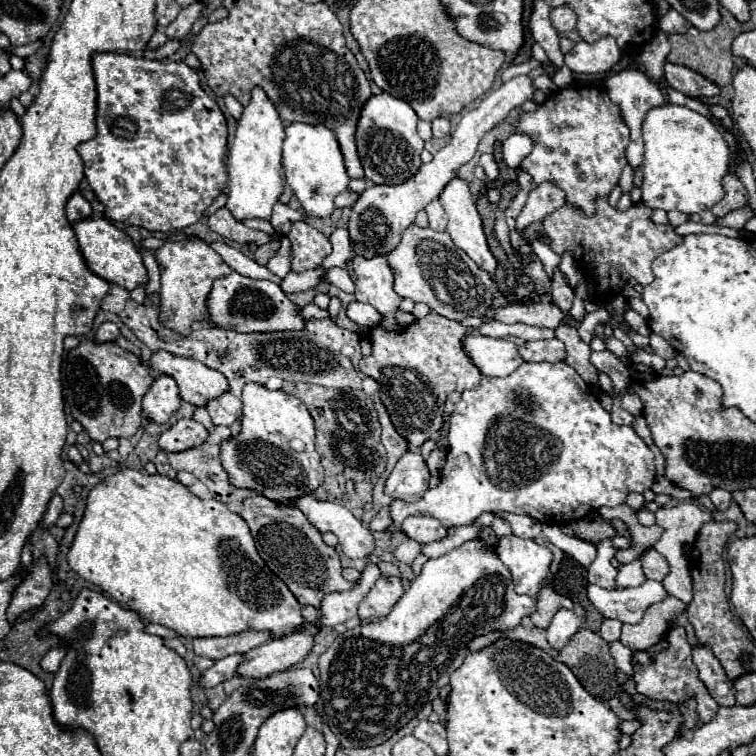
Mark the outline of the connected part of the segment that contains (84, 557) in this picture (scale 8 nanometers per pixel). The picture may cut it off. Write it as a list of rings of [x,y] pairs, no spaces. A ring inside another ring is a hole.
[[[121,469],[119,473],[99,481],[87,497],[87,507],[85,507],[83,519],[79,523],[77,535],[73,539],[73,545],[67,553],[67,561],[79,577],[83,577],[85,581],[97,585],[101,591],[109,593],[111,599],[115,599],[117,603],[127,605],[129,609],[137,611],[149,623],[161,623],[165,627],[175,629],[181,637],[191,637],[191,639],[193,637],[217,637],[217,635],[241,633],[241,631],[247,631],[247,629],[267,629],[267,631],[273,633],[273,637],[283,637],[287,633],[297,631],[299,625],[303,623],[299,601],[289,591],[289,587],[259,557],[255,541],[253,541],[251,531],[249,531],[249,525],[237,513],[229,511],[229,507],[225,503],[221,503],[217,499],[199,499],[183,483],[179,483],[175,479],[169,479],[167,475],[145,475],[145,473],[135,471],[135,469]]]

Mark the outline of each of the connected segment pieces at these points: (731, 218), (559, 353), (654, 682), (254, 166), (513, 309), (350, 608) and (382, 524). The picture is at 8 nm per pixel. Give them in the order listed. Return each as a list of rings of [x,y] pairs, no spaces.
[[[745,205],[745,207],[741,207],[741,209],[737,209],[737,211],[731,211],[729,215],[717,219],[717,223],[719,223],[719,225],[725,225],[725,227],[733,227],[733,229],[743,229],[743,225],[745,225],[753,215],[755,215],[753,209],[751,209],[749,205]]]
[[[559,339],[531,341],[519,347],[519,355],[523,361],[563,361],[565,345]]]
[[[675,625],[671,631],[667,631],[665,641],[669,643],[665,651],[659,651],[651,655],[649,651],[637,651],[633,655],[633,681],[637,687],[637,693],[657,699],[657,701],[671,701],[671,703],[683,703],[685,699],[695,699],[697,701],[697,715],[703,723],[711,721],[719,709],[715,699],[709,695],[705,683],[701,683],[697,675],[697,667],[691,661],[691,645],[687,641],[687,633],[683,627]]]
[[[261,87],[251,91],[251,101],[245,105],[245,111],[237,123],[237,133],[227,157],[227,173],[229,173],[229,201],[227,209],[233,213],[235,219],[243,221],[247,217],[261,217],[269,219],[271,209],[277,203],[283,191],[281,179],[281,147],[285,141],[285,125],[265,95]]]
[[[533,303],[533,305],[507,305],[497,307],[493,313],[495,321],[501,323],[527,323],[535,327],[557,329],[559,325],[579,327],[581,319],[575,319],[571,313],[559,309],[555,303]]]
[[[367,565],[361,579],[355,583],[349,591],[337,591],[323,597],[319,613],[317,613],[317,627],[335,627],[339,623],[345,623],[347,619],[357,615],[357,607],[361,599],[369,593],[373,583],[379,579],[377,565]]]
[[[381,509],[381,511],[373,517],[373,521],[369,523],[369,529],[371,529],[371,531],[385,531],[389,525],[391,525],[391,517],[389,517],[387,509]]]

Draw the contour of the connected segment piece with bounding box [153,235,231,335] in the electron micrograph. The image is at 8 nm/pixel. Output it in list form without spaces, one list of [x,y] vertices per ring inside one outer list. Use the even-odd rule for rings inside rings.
[[[191,235],[183,241],[165,241],[161,249],[153,251],[155,259],[161,269],[161,323],[165,327],[171,327],[183,335],[191,331],[193,321],[207,321],[207,307],[205,299],[211,291],[211,285],[215,277],[223,277],[231,273],[231,267],[223,263],[221,255],[209,247],[203,239],[197,235]],[[169,313],[173,317],[169,317]]]

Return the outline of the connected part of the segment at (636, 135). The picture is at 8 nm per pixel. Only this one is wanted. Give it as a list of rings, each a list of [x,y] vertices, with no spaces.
[[[633,65],[633,67],[627,67],[623,71],[619,71],[617,75],[609,77],[605,81],[605,87],[607,87],[607,93],[611,97],[613,103],[617,103],[623,111],[623,117],[625,117],[625,123],[627,127],[631,129],[631,143],[625,151],[627,155],[627,163],[637,169],[641,163],[643,163],[643,139],[641,139],[641,121],[645,117],[645,113],[651,109],[651,107],[657,107],[657,105],[663,105],[665,103],[665,97],[659,89],[659,85],[639,67],[639,65]]]

